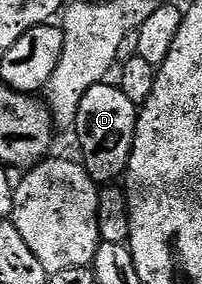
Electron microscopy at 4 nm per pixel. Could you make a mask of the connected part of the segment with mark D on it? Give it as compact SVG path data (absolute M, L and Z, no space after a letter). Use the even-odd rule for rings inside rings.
M103 81L93 86L83 96L77 113L75 135L81 145L80 161L85 171L98 184L113 184L129 169L131 152L135 144L135 128L139 107L127 96L123 96L120 86ZM110 85L110 86L109 86Z

